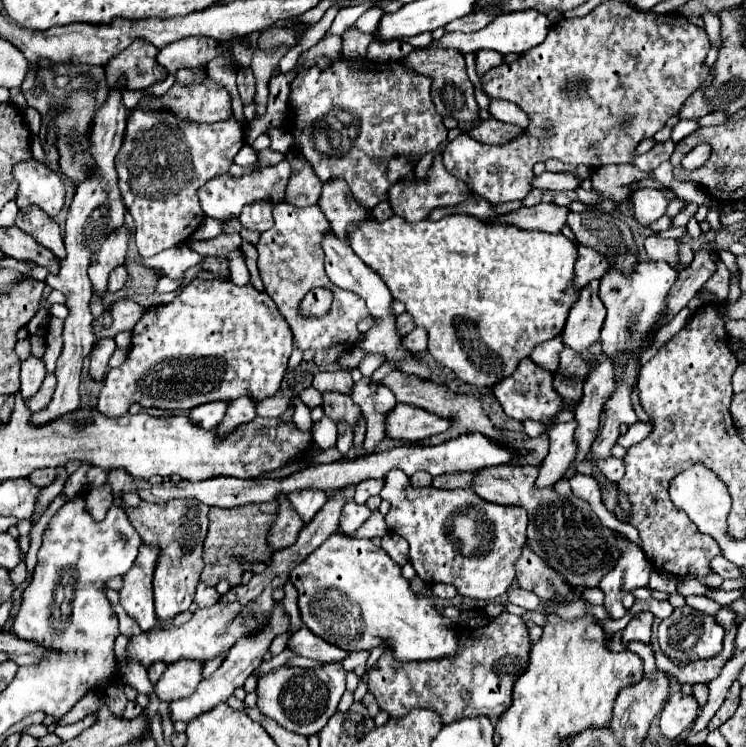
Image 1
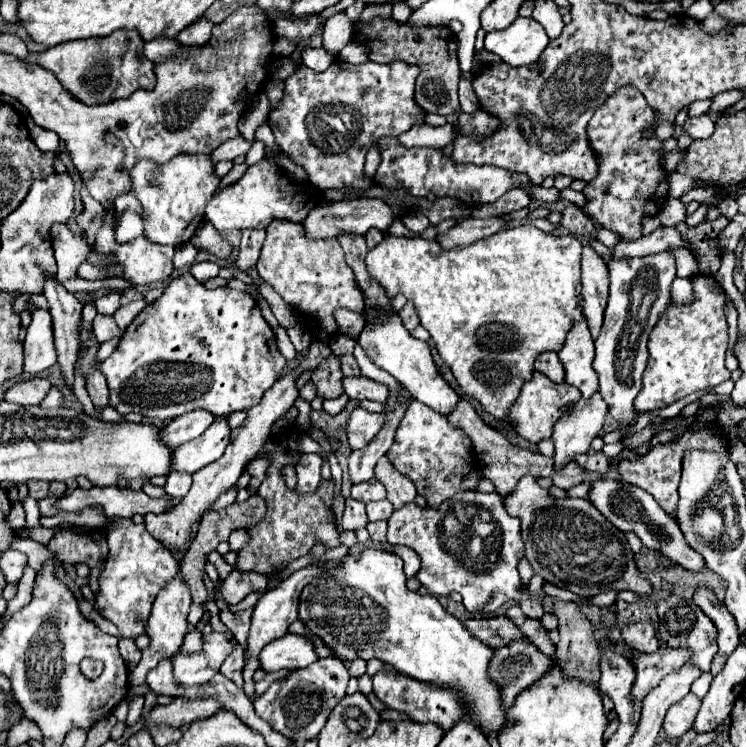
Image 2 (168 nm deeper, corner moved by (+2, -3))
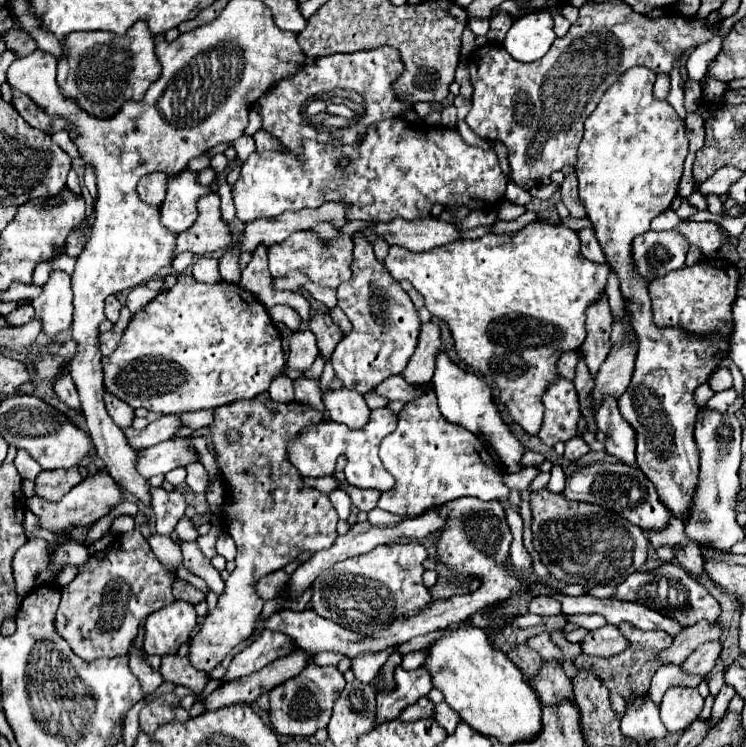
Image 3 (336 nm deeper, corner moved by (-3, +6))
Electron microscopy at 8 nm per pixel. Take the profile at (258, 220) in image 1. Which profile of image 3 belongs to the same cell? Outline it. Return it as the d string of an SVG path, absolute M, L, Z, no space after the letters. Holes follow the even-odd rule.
M257 247L253 251L251 263L241 271L239 285L245 287L249 293L257 295L257 299L261 299L261 303L265 303L265 307L283 303L283 305L293 307L301 315L303 321L309 321L309 301L303 295L273 289L273 277L267 267L267 249L265 247Z

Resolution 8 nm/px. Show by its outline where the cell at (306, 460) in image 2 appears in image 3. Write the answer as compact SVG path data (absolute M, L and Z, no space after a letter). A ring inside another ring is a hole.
M387 407L373 409L367 427L361 427L361 429L349 429L333 421L321 421L313 427L305 427L305 431L299 431L299 435L289 441L287 459L303 477L323 477L323 475L333 475L335 461L341 455L345 455L347 464L344 473L349 485L387 491L393 487L393 475L389 475L389 471L383 467L377 453L379 453L379 443L383 441L383 437L387 437L395 427L397 427L397 415L391 413Z

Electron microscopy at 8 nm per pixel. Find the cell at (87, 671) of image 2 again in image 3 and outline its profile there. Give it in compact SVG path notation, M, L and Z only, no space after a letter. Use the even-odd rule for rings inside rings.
M137 515L135 523L137 527L131 533L121 533L109 543L105 557L89 557L89 563L79 567L77 577L61 589L55 631L85 661L127 655L141 621L175 601L171 595L171 575L157 563L157 557L139 531L139 523L147 523L145 515Z

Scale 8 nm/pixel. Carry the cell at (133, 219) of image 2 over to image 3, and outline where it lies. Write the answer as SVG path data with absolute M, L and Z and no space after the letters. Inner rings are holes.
M155 171L153 175L145 175L139 185L137 185L137 193L139 197L149 203L149 205L161 205L165 199L165 183L167 183L167 173Z

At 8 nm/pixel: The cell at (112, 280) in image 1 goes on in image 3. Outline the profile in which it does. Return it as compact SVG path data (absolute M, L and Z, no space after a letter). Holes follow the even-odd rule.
M111 295L111 297L105 299L105 317L107 317L111 323L115 323L115 321L119 319L119 309L121 309L121 303L117 301L115 295Z

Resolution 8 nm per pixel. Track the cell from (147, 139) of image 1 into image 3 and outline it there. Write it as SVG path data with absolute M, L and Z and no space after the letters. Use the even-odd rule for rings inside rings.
M181 171L179 175L169 177L167 197L161 205L161 223L173 233L187 231L197 219L197 199L211 193L209 187L203 187L195 181L197 173Z

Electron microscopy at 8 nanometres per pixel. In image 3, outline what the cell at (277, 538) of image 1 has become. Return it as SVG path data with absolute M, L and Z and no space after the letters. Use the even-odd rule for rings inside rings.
M257 397L257 399L239 399L237 403L217 407L211 425L207 425L211 433L211 443L213 443L213 455L217 459L217 467L221 469L223 485L227 487L227 493L225 493L227 505L223 509L223 517L227 523L227 533L233 537L237 545L237 557L235 557L237 567L225 581L225 591L221 593L217 607L207 615L199 633L191 639L189 661L199 671L215 669L237 643L241 643L243 639L247 639L253 633L255 619L261 613L261 607L265 603L255 593L255 585L263 575L279 571L287 563L295 561L297 555L303 551L315 553L315 551L327 549L337 539L339 515L335 507L331 505L329 495L307 487L299 471L287 461L287 455L285 455L287 441L293 439L297 431L301 431L305 425L315 425L321 419L323 419L323 413L307 403L297 403L297 401L281 403L281 401L273 401L271 397L265 397L265 399ZM229 429L237 429L241 433L241 437L235 443L229 443L225 437Z

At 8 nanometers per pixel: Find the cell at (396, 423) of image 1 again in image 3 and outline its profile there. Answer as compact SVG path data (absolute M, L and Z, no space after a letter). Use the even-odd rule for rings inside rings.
M347 387L325 391L323 405L329 411L331 421L343 423L351 429L365 427L369 421L371 409L367 407L363 395L357 391L349 391Z

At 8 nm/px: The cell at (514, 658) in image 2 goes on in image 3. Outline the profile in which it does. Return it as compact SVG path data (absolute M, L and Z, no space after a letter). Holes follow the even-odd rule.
M553 661L541 667L539 675L531 681L531 687L539 695L541 703L549 707L561 703L563 699L573 699L573 685L569 683L569 677L565 675L563 667Z

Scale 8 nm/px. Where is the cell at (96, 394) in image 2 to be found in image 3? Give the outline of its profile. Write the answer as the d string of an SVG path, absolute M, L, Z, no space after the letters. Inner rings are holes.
M105 393L105 409L107 409L109 417L111 417L121 429L131 427L133 419L135 419L135 411L133 411L125 401L113 397L111 393L109 393L109 395Z

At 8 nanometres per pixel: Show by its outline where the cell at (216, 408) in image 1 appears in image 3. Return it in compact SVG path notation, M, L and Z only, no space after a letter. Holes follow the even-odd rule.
M163 415L157 421L149 423L143 431L135 431L133 427L129 427L125 431L125 439L127 439L129 447L135 447L135 451L137 451L141 447L145 449L145 447L151 447L151 445L171 439L175 435L175 431L179 431L181 427L183 425L177 415Z

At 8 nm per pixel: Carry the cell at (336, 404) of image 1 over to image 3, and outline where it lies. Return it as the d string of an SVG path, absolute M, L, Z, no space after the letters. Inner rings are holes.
M315 309L309 311L309 329L317 337L317 345L319 345L319 351L323 355L323 359L329 359L335 345L341 341L343 331L331 321L331 317L327 313L315 311Z

